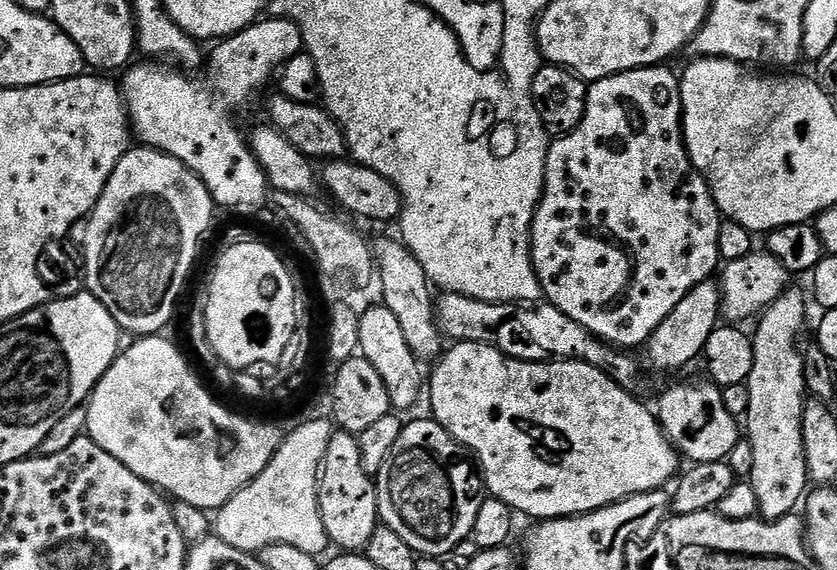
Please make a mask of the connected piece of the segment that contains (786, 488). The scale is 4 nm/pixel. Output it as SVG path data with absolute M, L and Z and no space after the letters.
M761 347L754 354L754 370L750 370L747 386L750 404L746 415L746 439L754 450L750 483L754 486L754 494L758 494L759 515L768 522L781 520L797 511L796 503L805 499L810 488L802 442L806 389L801 353L796 353L792 348L780 348L777 352L771 352L770 349Z

